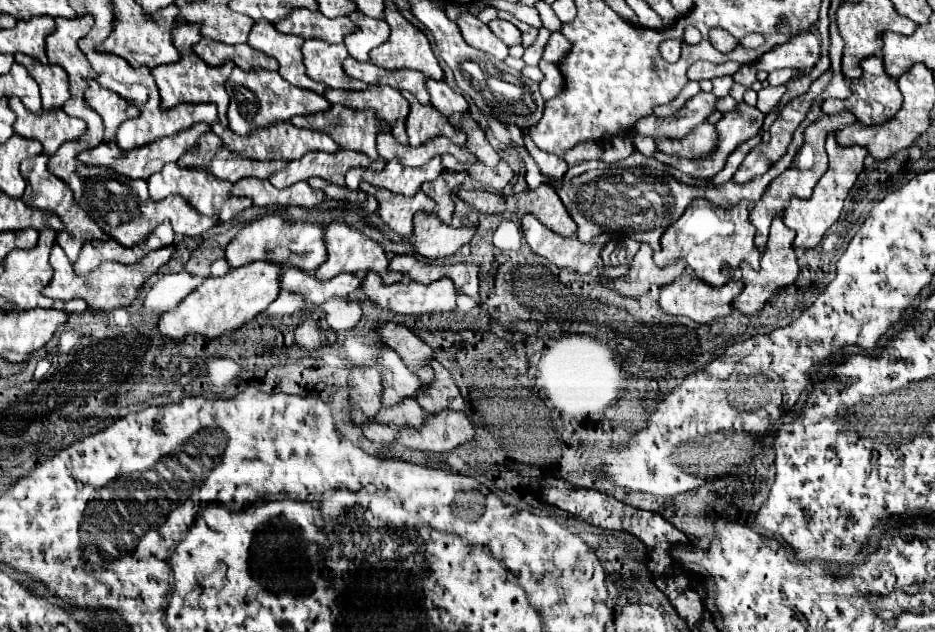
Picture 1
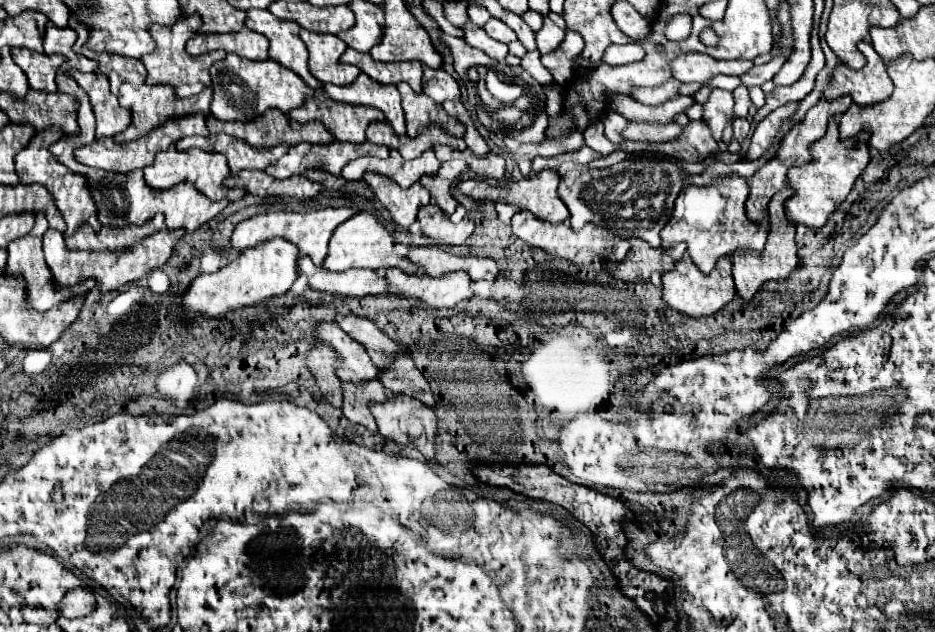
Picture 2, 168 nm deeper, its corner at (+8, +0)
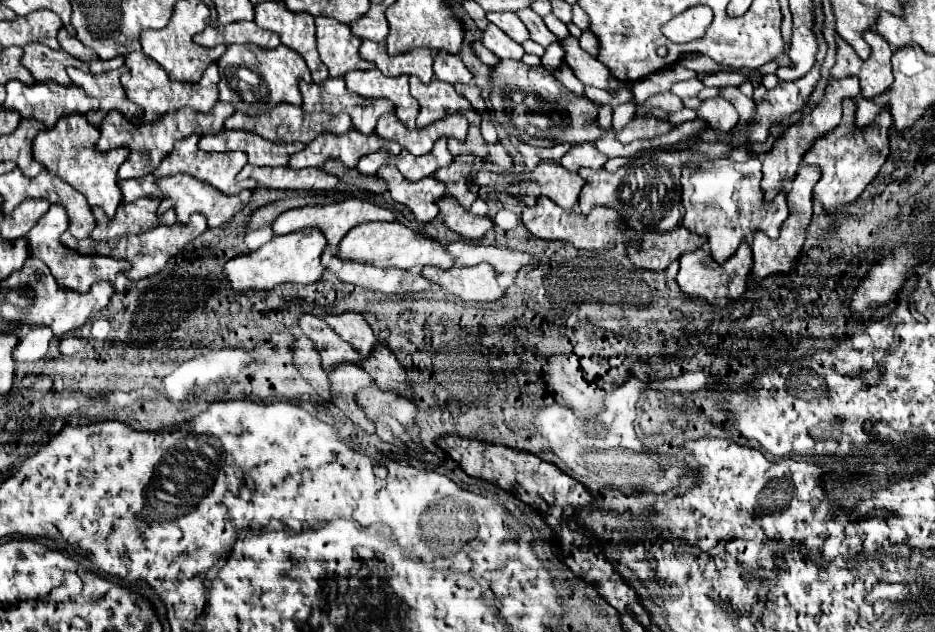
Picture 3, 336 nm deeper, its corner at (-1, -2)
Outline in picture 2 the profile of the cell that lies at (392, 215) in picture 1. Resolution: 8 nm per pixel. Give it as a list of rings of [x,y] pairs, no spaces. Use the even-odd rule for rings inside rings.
[[[366,172],[364,180],[402,228],[408,228],[416,220],[418,210],[430,202],[430,194],[420,182],[414,182],[410,188],[400,188],[394,180],[376,172]]]

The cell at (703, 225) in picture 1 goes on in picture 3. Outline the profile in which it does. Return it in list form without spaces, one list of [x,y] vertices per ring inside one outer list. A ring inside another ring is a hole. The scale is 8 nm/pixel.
[[[751,158],[743,164],[733,160],[709,160],[701,168],[683,168],[681,174],[681,204],[685,208],[681,226],[689,232],[707,236],[709,252],[717,264],[725,264],[729,256],[739,248],[739,244],[751,232],[765,232],[769,238],[779,236],[781,224],[787,220],[785,192],[779,192],[773,202],[763,200],[761,182],[761,162]]]

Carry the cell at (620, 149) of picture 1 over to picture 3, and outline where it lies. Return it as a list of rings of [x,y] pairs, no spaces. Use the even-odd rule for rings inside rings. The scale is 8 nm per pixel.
[[[591,142],[583,144],[583,146],[573,146],[573,148],[559,160],[561,166],[565,166],[567,170],[573,170],[573,172],[577,172],[581,166],[587,166],[587,168],[597,170],[597,168],[603,168],[605,162],[607,162],[607,156],[603,156],[603,154],[595,148],[595,144],[591,144]]]

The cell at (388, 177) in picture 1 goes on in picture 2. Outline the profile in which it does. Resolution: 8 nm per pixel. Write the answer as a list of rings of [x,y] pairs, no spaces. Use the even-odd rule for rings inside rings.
[[[398,150],[390,152],[390,158],[380,160],[380,158],[366,158],[366,164],[358,164],[356,170],[348,164],[342,170],[342,176],[346,180],[352,178],[352,174],[356,174],[354,178],[358,180],[364,172],[374,170],[378,174],[386,174],[388,178],[394,178],[394,182],[398,182],[402,188],[410,188],[416,180],[420,180],[424,174],[434,174],[440,168],[440,160],[434,156],[432,150],[426,150],[422,156],[414,158],[414,160],[404,160]],[[354,170],[354,172],[352,172]]]

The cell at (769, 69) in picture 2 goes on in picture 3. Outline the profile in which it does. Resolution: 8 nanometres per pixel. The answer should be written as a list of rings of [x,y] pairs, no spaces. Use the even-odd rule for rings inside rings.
[[[711,74],[703,78],[705,86],[741,86],[743,82],[747,82],[751,78],[743,76],[743,74]]]

